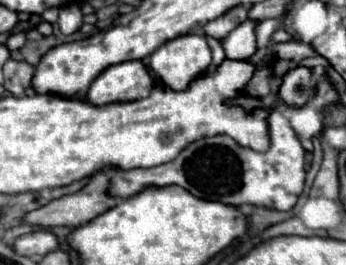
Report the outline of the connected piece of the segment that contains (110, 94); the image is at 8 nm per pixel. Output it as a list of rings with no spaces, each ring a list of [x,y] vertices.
[[[126,60],[108,66],[90,86],[88,102],[94,106],[110,102],[130,102],[146,98],[152,92],[154,80],[142,60]]]

